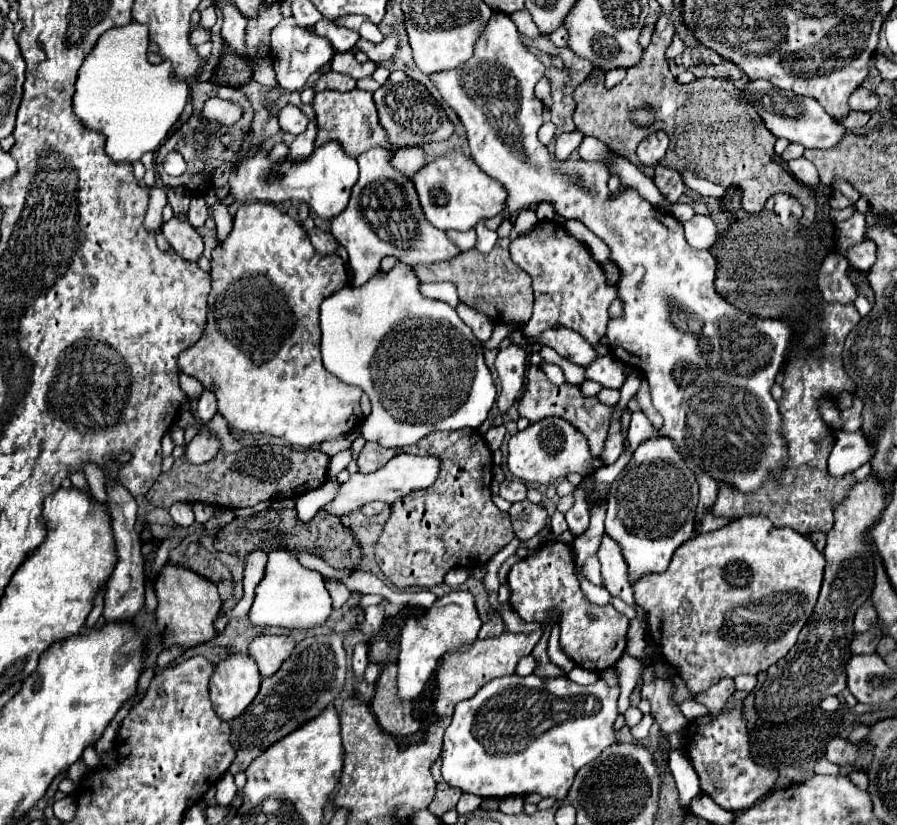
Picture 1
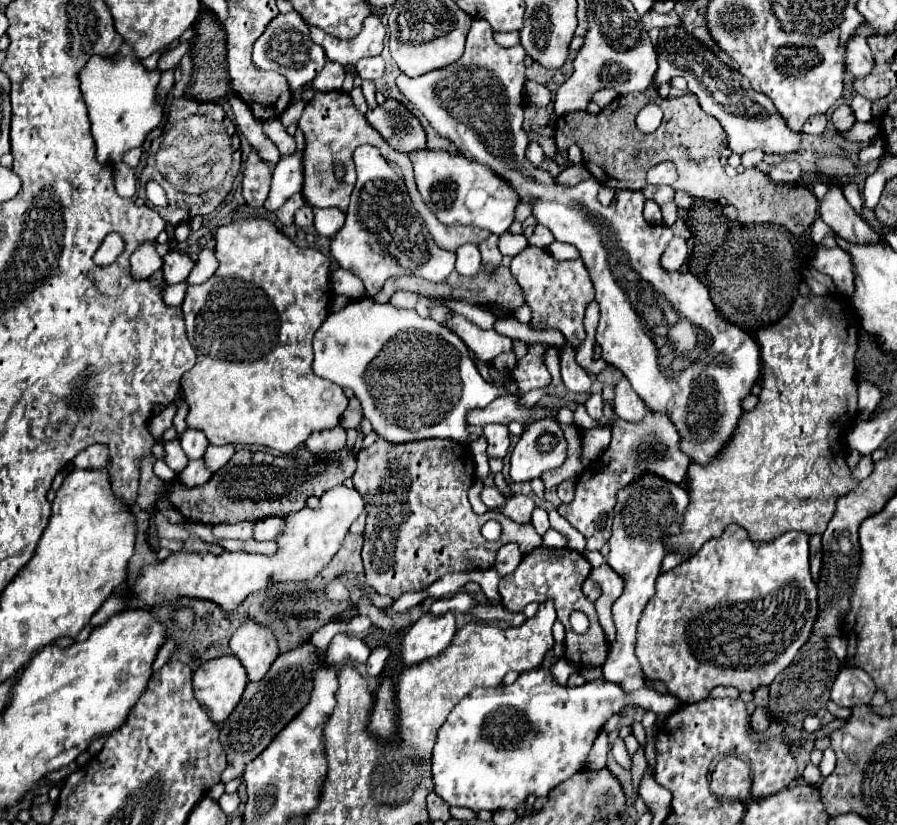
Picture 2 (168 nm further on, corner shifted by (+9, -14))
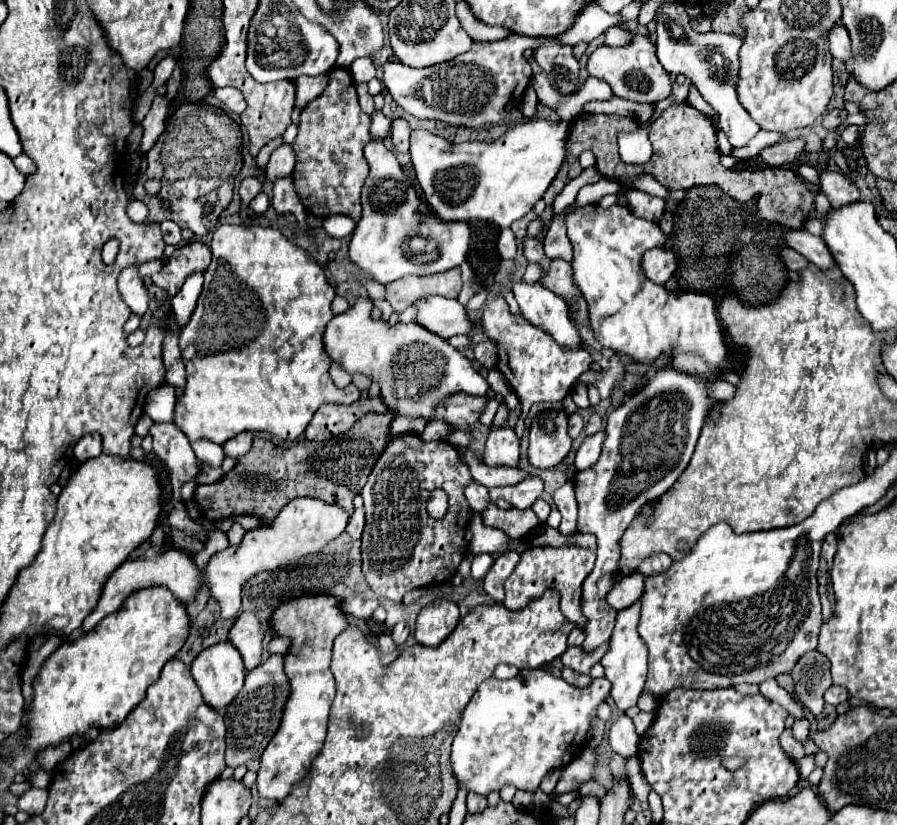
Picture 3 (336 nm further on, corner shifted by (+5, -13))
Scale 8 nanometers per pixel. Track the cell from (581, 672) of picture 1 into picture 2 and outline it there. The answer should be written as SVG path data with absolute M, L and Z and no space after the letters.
M560 658L554 666L557 667L553 670L554 679L561 684L562 686L567 686L567 680L570 674L572 673L567 667L576 667L573 663L565 662L566 659Z

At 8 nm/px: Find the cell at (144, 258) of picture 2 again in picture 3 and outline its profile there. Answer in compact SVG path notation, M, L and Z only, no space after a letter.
M136 266L122 270L122 274L118 276L118 290L122 294L122 300L132 310L132 314L142 316L148 310L148 292L142 284L142 278L138 276Z

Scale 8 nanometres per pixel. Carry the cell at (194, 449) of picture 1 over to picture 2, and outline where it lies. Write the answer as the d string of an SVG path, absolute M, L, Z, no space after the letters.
M208 445L206 453L204 453L204 463L214 473L214 471L218 471L222 465L226 465L230 461L230 457L234 455L234 451L236 451L234 445L222 445L222 447Z

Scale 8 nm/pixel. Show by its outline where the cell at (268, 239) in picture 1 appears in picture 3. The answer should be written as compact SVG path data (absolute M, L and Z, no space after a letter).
M224 224L224 226L216 228L210 250L212 250L212 262L210 262L208 270L204 272L204 290L198 298L198 306L196 306L190 322L180 330L180 352L182 352L182 362L186 366L186 386L184 386L182 396L178 398L176 408L174 408L174 424L182 432L186 432L188 440L196 442L196 440L204 438L204 440L210 440L214 444L224 444L226 440L234 438L240 432L252 432L252 434L270 432L282 440L298 440L304 434L306 426L310 424L314 412L322 404L326 404L326 402L338 402L338 404L356 402L362 396L362 392L354 384L348 384L346 388L336 388L330 374L328 374L332 360L324 350L324 330L326 330L326 324L334 316L334 312L330 310L330 304L332 304L336 292L334 292L334 286L328 282L324 270L316 264L316 260L306 250L294 246L278 230L264 228L264 226L230 226L230 224Z

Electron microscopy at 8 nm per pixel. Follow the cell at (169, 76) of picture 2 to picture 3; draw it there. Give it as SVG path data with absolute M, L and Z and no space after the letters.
M156 96L154 102L152 102L150 112L140 122L142 128L144 128L144 136L142 136L140 150L148 152L154 146L154 142L158 140L158 136L164 132L166 116L168 116L168 100L166 100L166 96Z

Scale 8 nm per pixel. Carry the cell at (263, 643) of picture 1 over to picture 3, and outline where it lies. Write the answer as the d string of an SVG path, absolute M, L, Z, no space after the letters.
M242 612L234 620L234 624L228 632L228 640L240 650L246 670L254 670L254 666L258 666L262 652L264 652L264 648L262 648L264 634L266 634L266 630L254 612Z

